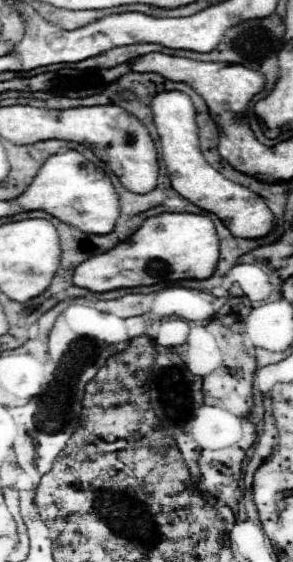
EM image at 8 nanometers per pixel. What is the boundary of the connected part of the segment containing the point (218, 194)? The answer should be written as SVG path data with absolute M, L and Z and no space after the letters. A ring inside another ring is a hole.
M165 92L153 98L153 122L157 126L161 144L163 144L163 160L167 172L171 176L171 186L195 206L215 214L229 228L233 236L239 238L263 238L275 228L275 216L265 204L261 196L251 192L249 188L229 182L223 178L203 156L199 146L199 128L195 122L195 106L187 94L181 92Z

